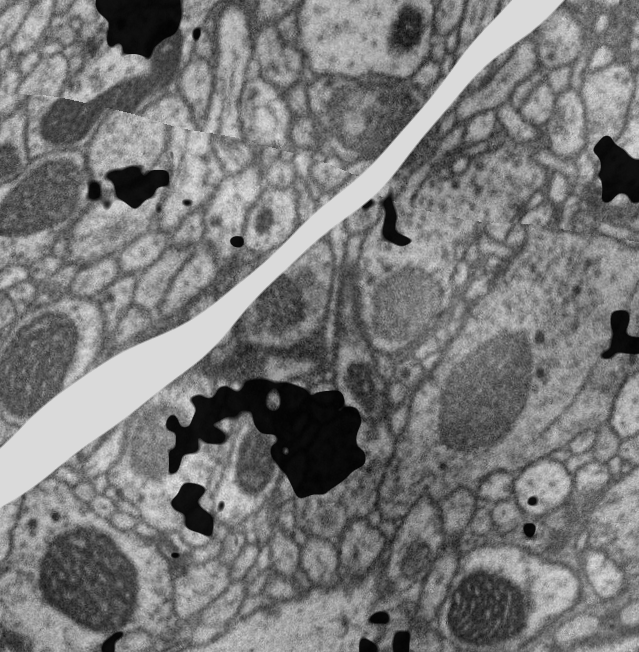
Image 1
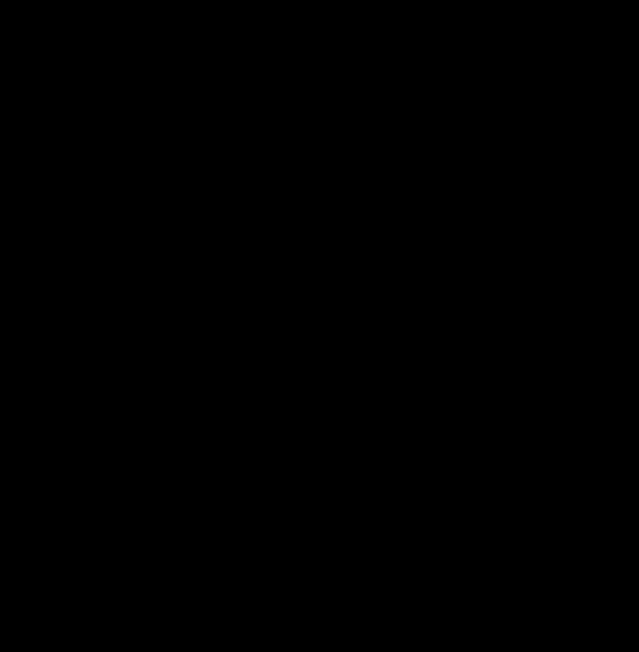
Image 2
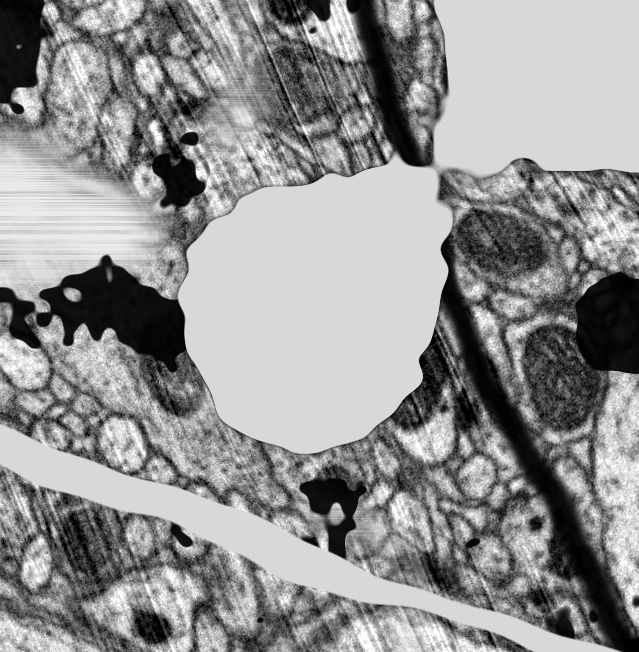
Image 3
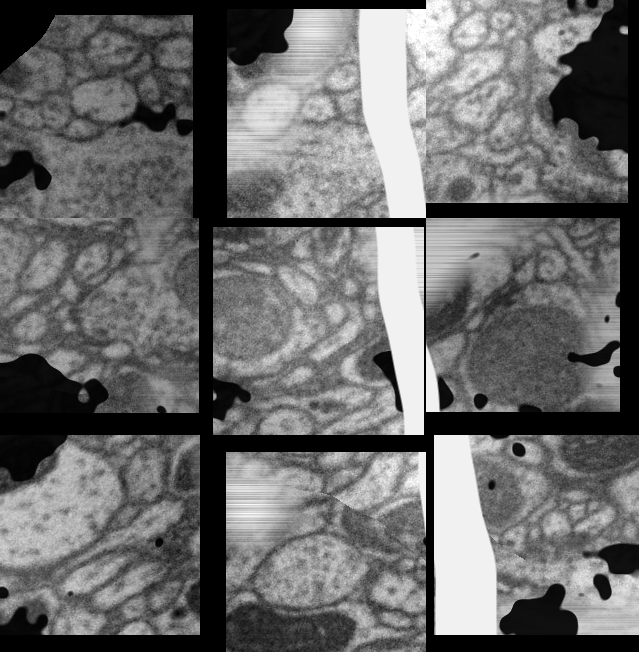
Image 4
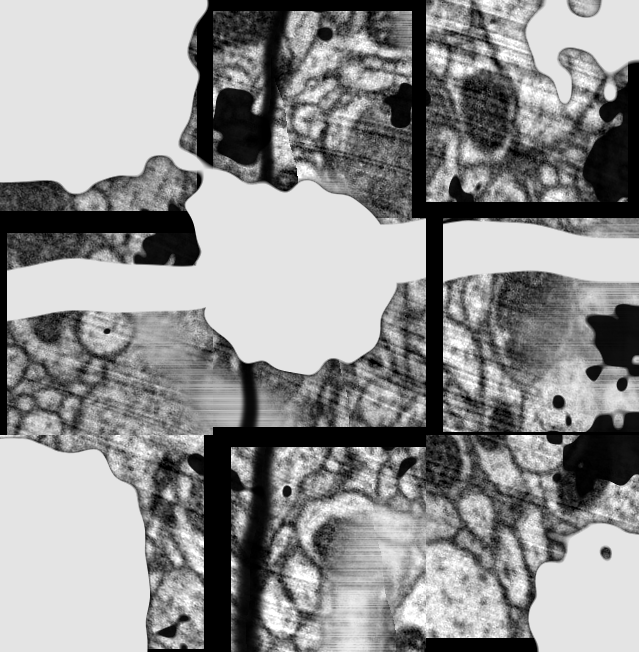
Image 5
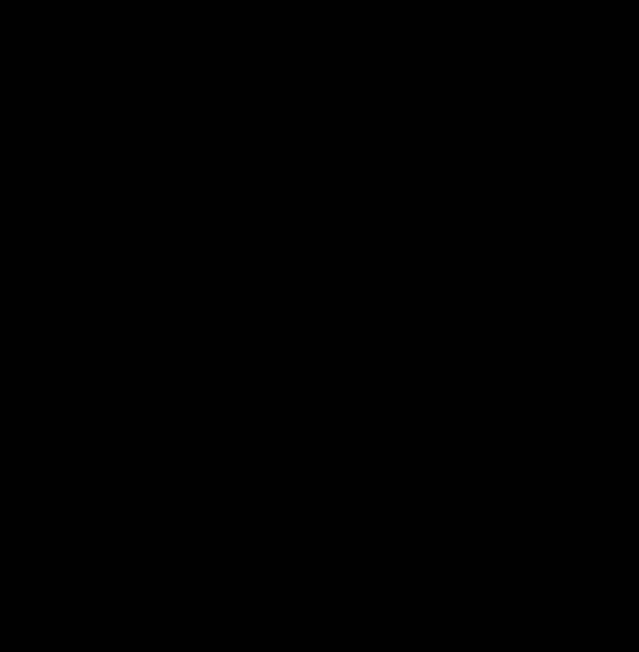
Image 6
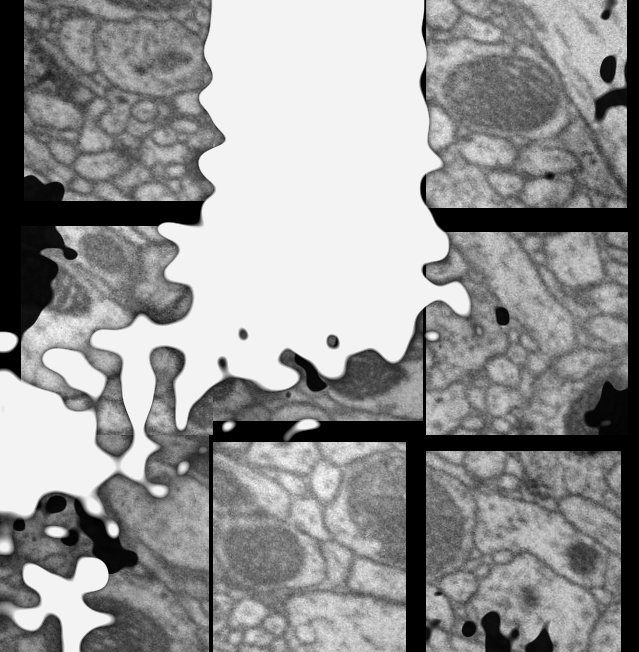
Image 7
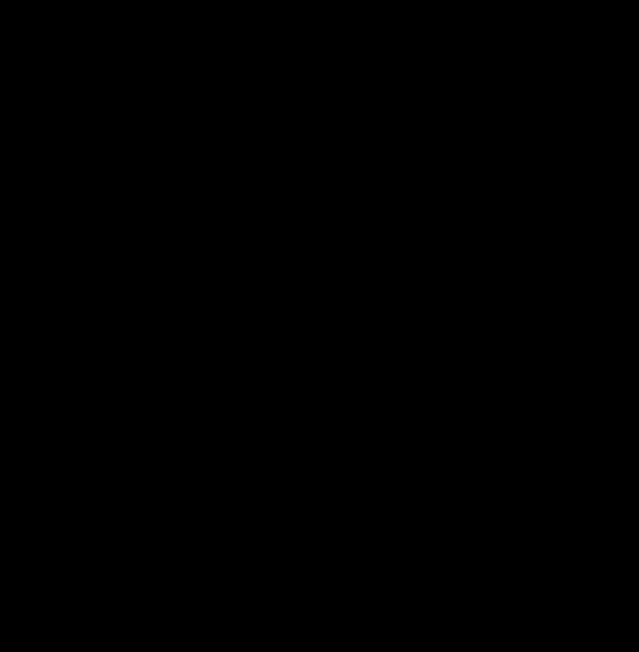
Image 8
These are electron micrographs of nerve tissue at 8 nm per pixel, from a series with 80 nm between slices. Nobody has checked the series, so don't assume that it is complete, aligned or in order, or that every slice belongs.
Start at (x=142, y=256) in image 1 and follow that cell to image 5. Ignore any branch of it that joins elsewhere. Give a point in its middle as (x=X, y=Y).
(x=477, y=287)

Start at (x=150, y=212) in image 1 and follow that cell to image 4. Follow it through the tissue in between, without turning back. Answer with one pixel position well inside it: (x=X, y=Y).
(x=418, y=534)

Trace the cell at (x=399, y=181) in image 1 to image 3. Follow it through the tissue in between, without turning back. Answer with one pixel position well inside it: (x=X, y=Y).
(x=333, y=155)

